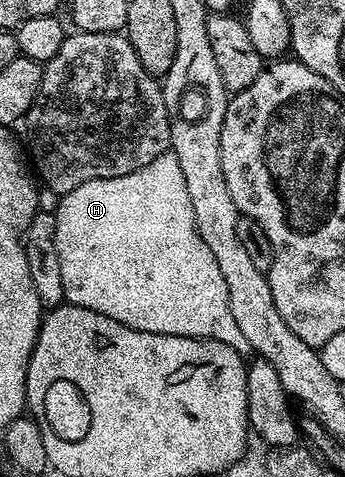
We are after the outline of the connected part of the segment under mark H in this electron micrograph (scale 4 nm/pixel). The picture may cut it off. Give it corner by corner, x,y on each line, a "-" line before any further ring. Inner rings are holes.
172,151
161,153
159,157
152,159
152,163
140,167
140,171
80,183
80,187
61,194
59,207
53,215
56,255
60,259
60,275
64,278
64,295
69,304
84,307
88,311
96,311
100,315
108,315
108,319
116,319
116,323
124,323
124,327
132,327
136,331
163,333
177,337
201,337
232,347
232,351
236,351
244,359
251,356
252,350
248,339
240,335
240,327
236,327
236,319
232,319
232,307
228,307
228,283
224,283
224,275
220,275
220,267
216,267
216,258
212,255
212,251
208,251
204,239
200,239
200,235
194,229
194,216
192,215
192,203
188,199
188,186
184,184
180,163
176,163
176,155

